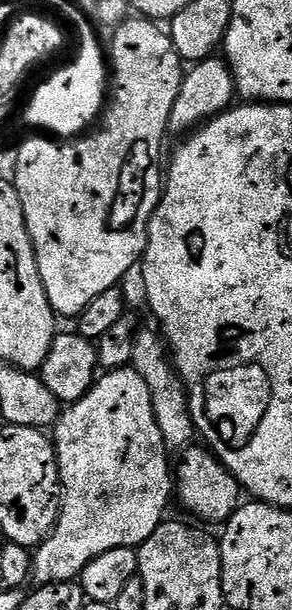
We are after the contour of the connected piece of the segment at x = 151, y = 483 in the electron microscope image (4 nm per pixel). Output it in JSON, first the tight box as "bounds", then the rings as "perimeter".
{"bounds":[31,366,174,586],"perimeter":[[[129,366],[105,371],[93,383],[92,389],[82,399],[74,401],[61,411],[60,419],[54,425],[55,432],[56,465],[60,471],[60,486],[62,489],[60,516],[56,519],[56,526],[52,533],[45,538],[43,544],[35,549],[32,558],[31,579],[33,581],[37,580],[35,583],[40,586],[45,584],[67,584],[75,581],[84,567],[90,562],[94,562],[94,558],[98,558],[98,554],[106,554],[106,550],[139,549],[140,545],[146,542],[146,538],[150,538],[150,534],[154,534],[156,527],[165,519],[164,511],[168,508],[168,499],[173,499],[174,496],[174,472],[172,468],[168,469],[170,453],[164,444],[162,430],[158,430],[158,418],[154,418],[154,402],[150,398],[150,386],[146,386],[146,378],[142,378],[142,374],[138,374],[135,368]]]}

